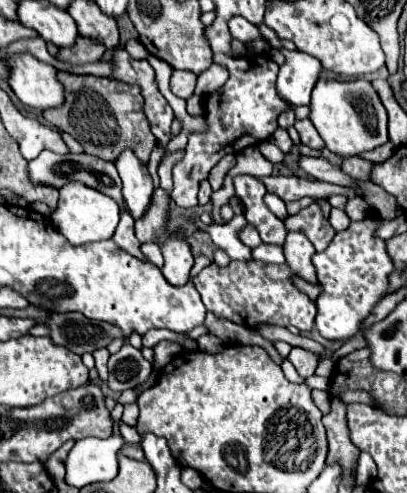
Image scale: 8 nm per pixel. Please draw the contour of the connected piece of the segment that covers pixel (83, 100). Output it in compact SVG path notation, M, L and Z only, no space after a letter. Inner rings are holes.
M59 72L57 80L63 82L65 100L59 108L45 110L47 122L53 122L55 128L69 132L87 154L97 158L115 160L115 156L119 156L125 148L131 148L139 160L149 162L149 154L157 140L151 134L149 122L143 114L143 96L139 86L97 76L77 76L69 72Z

